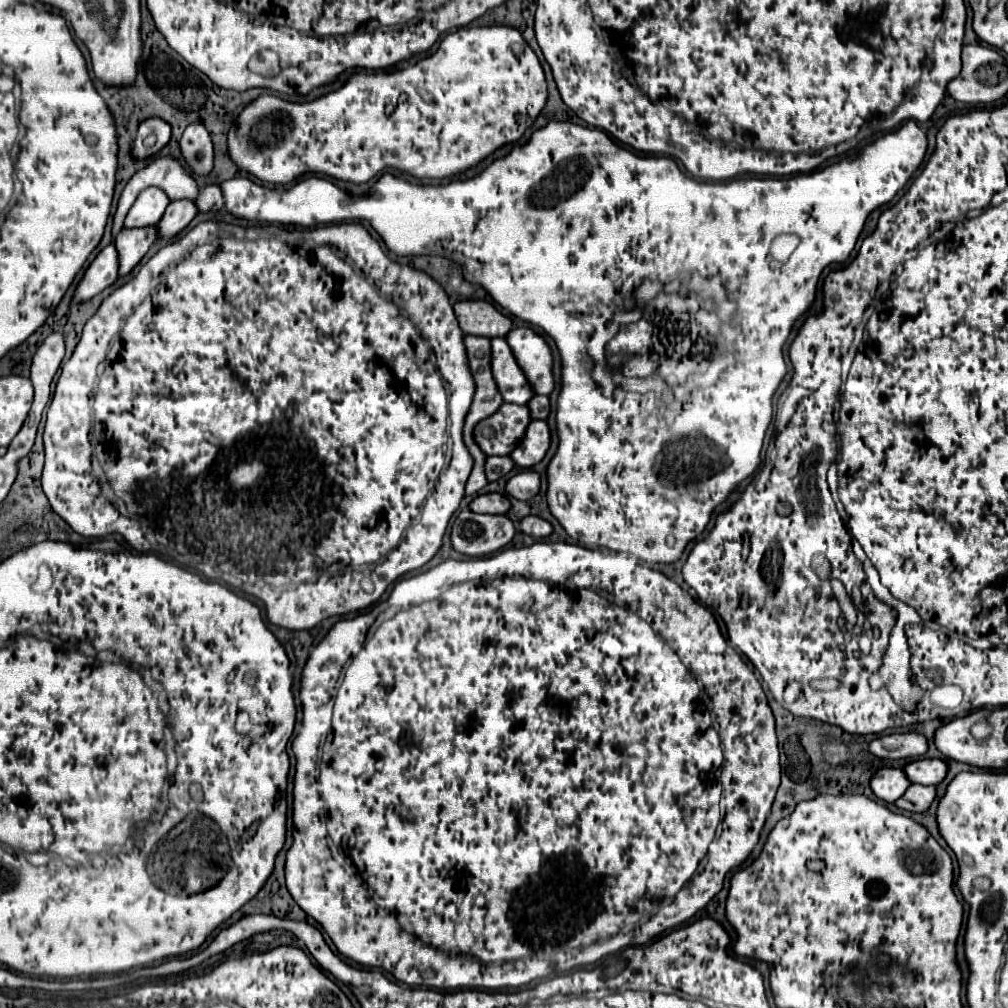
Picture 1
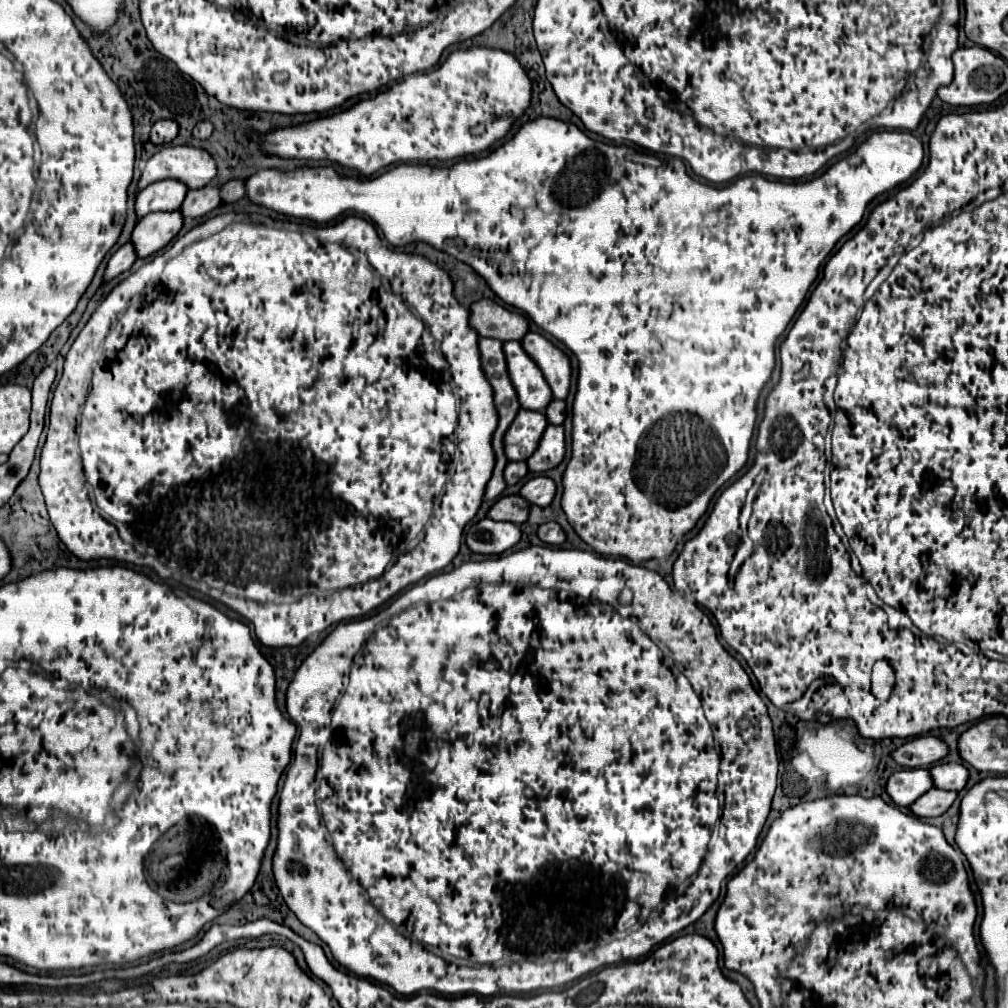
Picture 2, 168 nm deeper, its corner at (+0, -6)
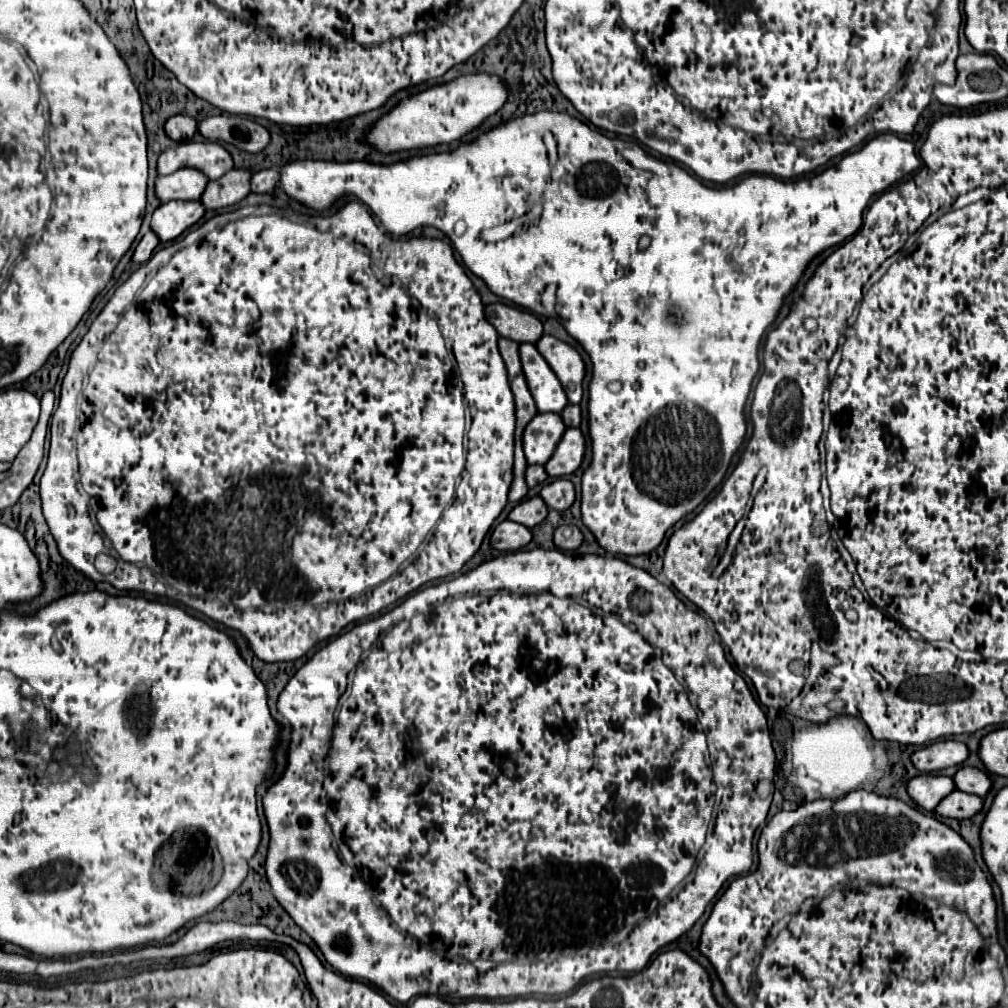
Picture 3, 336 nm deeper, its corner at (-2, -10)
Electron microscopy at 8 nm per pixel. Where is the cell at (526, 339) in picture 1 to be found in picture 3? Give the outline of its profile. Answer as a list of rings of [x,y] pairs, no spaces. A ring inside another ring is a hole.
[[[543,335],[537,341],[537,349],[545,357],[545,361],[551,365],[555,375],[561,379],[569,401],[581,403],[585,363],[579,351],[573,345],[559,341],[557,337],[551,337],[551,335]]]

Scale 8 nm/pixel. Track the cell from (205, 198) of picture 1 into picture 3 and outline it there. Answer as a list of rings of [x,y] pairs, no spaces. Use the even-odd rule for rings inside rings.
[[[277,169],[259,171],[251,179],[251,191],[253,193],[269,193],[279,185],[279,179],[281,179],[281,175],[279,175]]]

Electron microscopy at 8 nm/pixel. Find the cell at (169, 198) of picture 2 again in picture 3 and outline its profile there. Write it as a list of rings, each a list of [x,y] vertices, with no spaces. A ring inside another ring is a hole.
[[[183,167],[171,175],[159,177],[155,183],[155,191],[163,203],[173,199],[199,199],[207,183],[209,179],[205,173],[193,167]]]

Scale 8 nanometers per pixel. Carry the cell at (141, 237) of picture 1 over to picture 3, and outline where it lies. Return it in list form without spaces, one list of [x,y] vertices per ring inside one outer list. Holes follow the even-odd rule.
[[[167,201],[153,213],[151,229],[157,231],[161,241],[171,241],[195,225],[203,215],[205,205],[201,201]]]

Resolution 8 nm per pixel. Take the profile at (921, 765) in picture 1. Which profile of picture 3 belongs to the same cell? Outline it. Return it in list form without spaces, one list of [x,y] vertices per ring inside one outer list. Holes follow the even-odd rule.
[[[961,767],[953,781],[957,783],[957,789],[959,791],[965,791],[965,793],[975,793],[975,795],[987,795],[989,789],[991,789],[991,777],[987,771],[981,771],[977,767]]]

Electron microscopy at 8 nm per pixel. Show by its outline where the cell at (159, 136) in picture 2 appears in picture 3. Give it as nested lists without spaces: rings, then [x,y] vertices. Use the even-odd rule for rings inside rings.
[[[177,115],[165,123],[165,131],[173,141],[187,141],[197,133],[197,121],[189,115]]]

